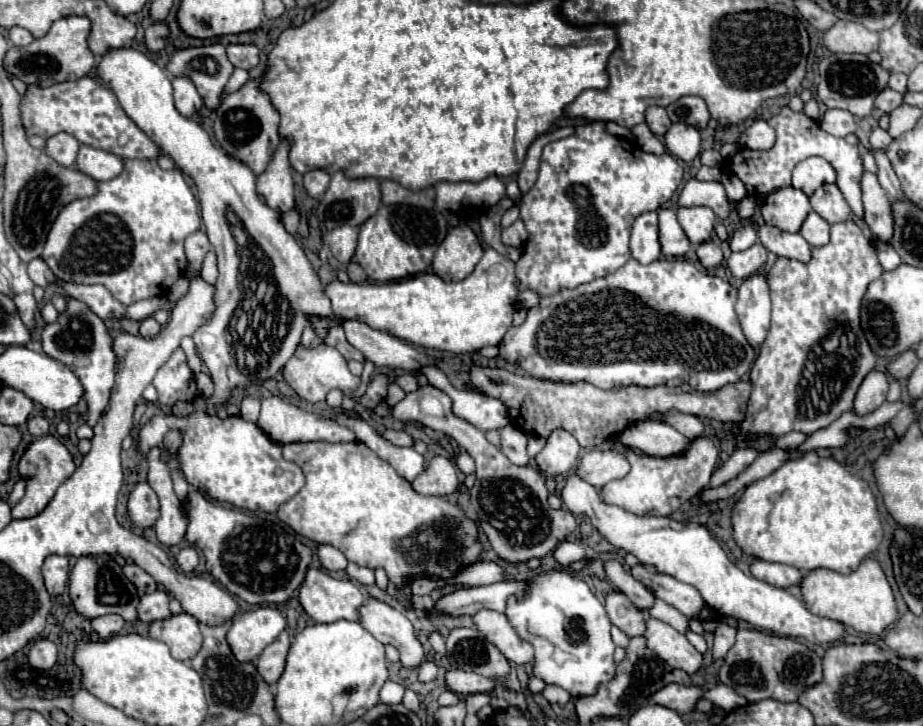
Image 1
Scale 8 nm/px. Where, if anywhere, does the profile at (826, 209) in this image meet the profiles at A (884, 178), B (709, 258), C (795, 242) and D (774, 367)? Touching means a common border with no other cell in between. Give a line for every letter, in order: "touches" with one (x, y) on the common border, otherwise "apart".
A: apart
B: apart
C: apart
D: touches (842, 221)

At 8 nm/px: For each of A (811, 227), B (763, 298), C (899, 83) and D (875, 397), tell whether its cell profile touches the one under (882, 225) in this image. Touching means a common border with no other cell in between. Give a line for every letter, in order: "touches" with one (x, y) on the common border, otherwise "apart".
A: apart
B: apart
C: apart
D: apart

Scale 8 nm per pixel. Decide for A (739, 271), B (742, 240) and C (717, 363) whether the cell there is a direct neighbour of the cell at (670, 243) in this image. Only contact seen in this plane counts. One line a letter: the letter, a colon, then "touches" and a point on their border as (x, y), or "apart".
A: apart
B: apart
C: touches (673, 258)

